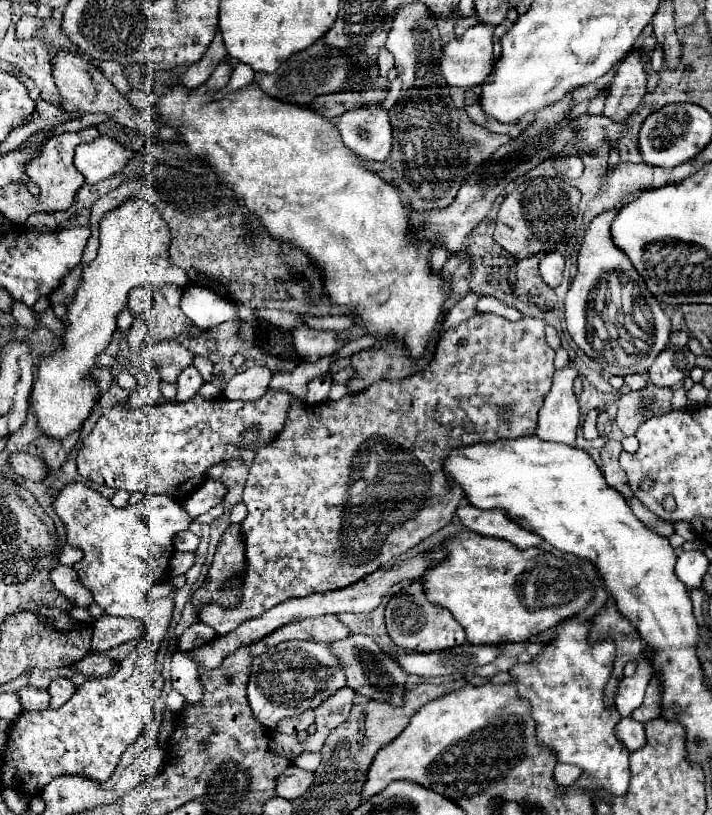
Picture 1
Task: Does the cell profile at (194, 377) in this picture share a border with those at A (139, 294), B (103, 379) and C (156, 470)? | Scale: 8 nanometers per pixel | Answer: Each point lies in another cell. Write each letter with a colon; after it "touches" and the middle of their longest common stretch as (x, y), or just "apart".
A: apart
B: apart
C: touches (188, 399)

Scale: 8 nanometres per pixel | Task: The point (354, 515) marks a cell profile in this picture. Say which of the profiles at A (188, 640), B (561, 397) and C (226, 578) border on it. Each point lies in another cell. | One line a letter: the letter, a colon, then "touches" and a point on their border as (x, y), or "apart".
A: touches (209, 626)
B: touches (546, 394)
C: touches (244, 578)

